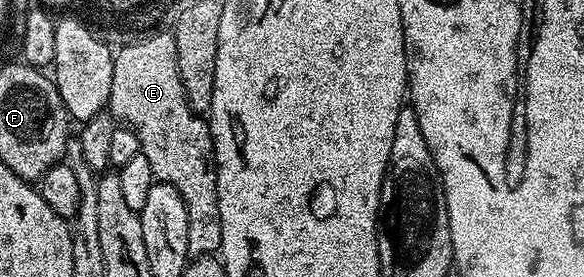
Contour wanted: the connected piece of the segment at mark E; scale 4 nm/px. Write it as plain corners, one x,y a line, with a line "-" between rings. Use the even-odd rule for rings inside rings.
162,30
156,39
147,39
128,51
123,51
119,61
113,60
113,89
109,110
120,124
131,127
137,133
139,150
149,161
156,180
173,185
185,200
189,217
189,256
211,257
221,245
221,209
217,209
217,181
211,153
211,125
200,112
191,110
181,85
181,73
177,69
177,45
170,30

